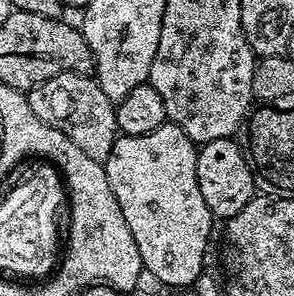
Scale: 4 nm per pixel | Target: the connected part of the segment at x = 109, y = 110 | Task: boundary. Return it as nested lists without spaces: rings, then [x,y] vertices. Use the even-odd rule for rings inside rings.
[[[61,74],[52,76],[40,84],[36,84],[28,92],[30,107],[44,124],[64,132],[84,156],[92,160],[105,163],[108,155],[112,152],[112,144],[118,137],[118,125],[116,124],[115,103],[104,96],[97,81],[93,77],[84,74]]]

